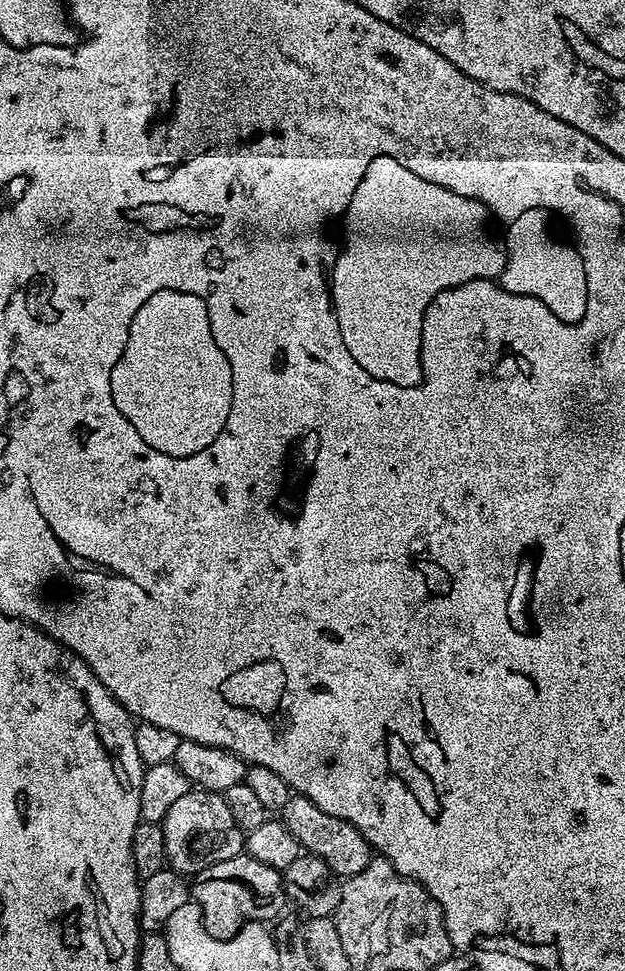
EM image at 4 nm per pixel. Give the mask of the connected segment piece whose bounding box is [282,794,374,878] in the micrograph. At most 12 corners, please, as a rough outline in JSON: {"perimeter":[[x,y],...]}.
{"perimeter":[[305,796],[282,823],[337,877],[362,874],[374,849],[354,825]]}

